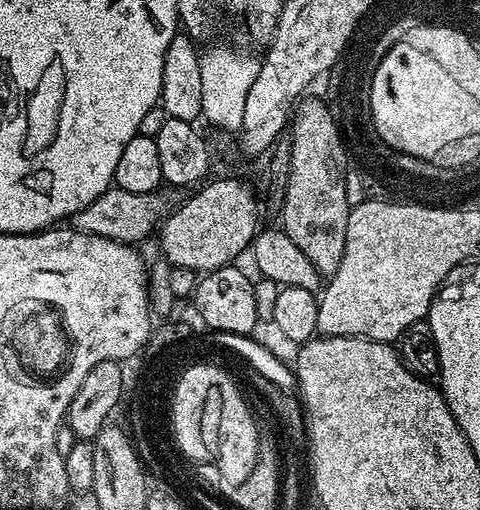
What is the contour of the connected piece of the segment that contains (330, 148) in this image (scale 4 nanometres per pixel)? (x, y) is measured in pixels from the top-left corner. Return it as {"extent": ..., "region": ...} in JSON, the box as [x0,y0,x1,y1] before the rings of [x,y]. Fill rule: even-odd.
{"extent":[280,103,351,278],"region":[[[309,103],[301,110],[301,115],[298,116],[297,128],[295,128],[294,140],[294,164],[288,170],[288,176],[284,185],[286,193],[282,196],[280,201],[280,228],[281,231],[288,234],[288,238],[292,238],[292,242],[296,242],[296,246],[300,246],[300,250],[304,253],[304,258],[308,258],[308,262],[312,262],[312,266],[316,266],[319,277],[329,278],[333,276],[334,271],[340,266],[340,258],[344,258],[344,242],[348,238],[348,218],[350,217],[351,206],[348,198],[345,197],[345,184],[348,169],[342,164],[342,153],[339,152],[337,136],[334,133],[333,124],[330,122],[330,117],[326,115],[325,109],[321,104]]]}

